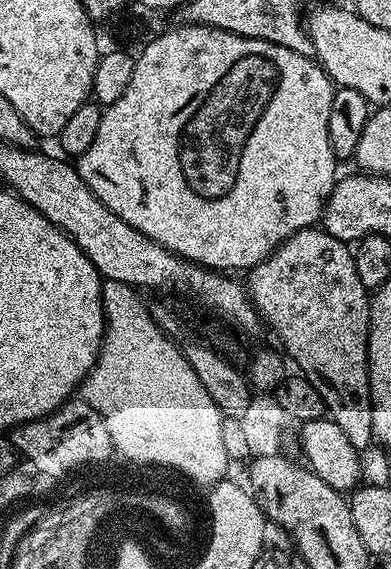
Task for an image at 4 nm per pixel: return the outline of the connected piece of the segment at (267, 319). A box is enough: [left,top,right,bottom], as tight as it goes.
[245,226,375,453]

